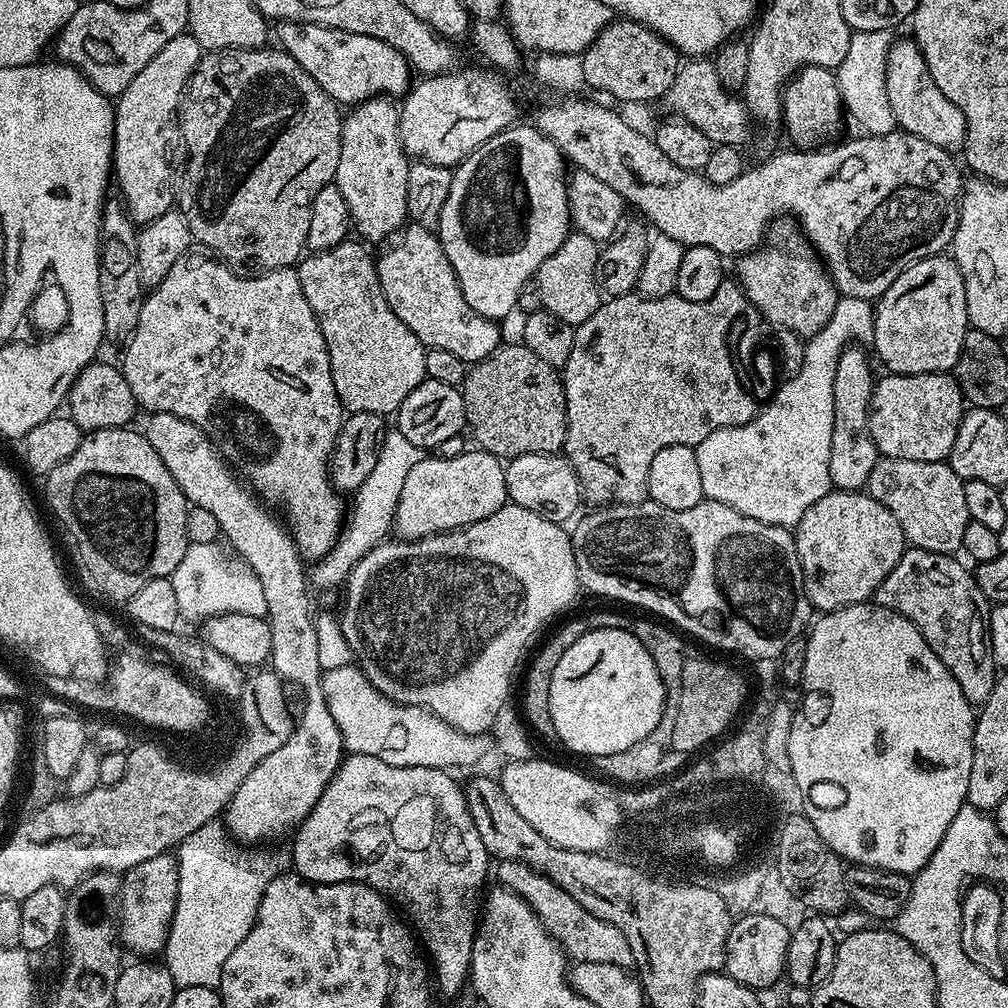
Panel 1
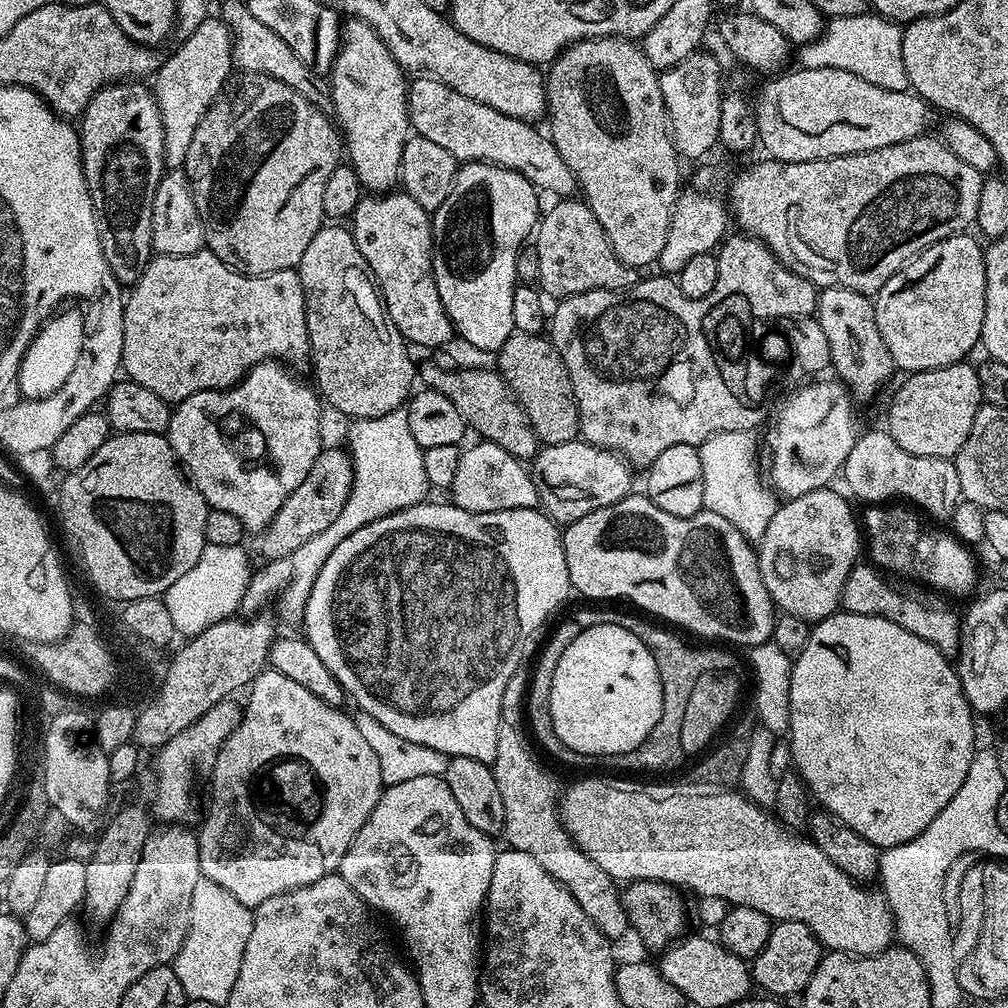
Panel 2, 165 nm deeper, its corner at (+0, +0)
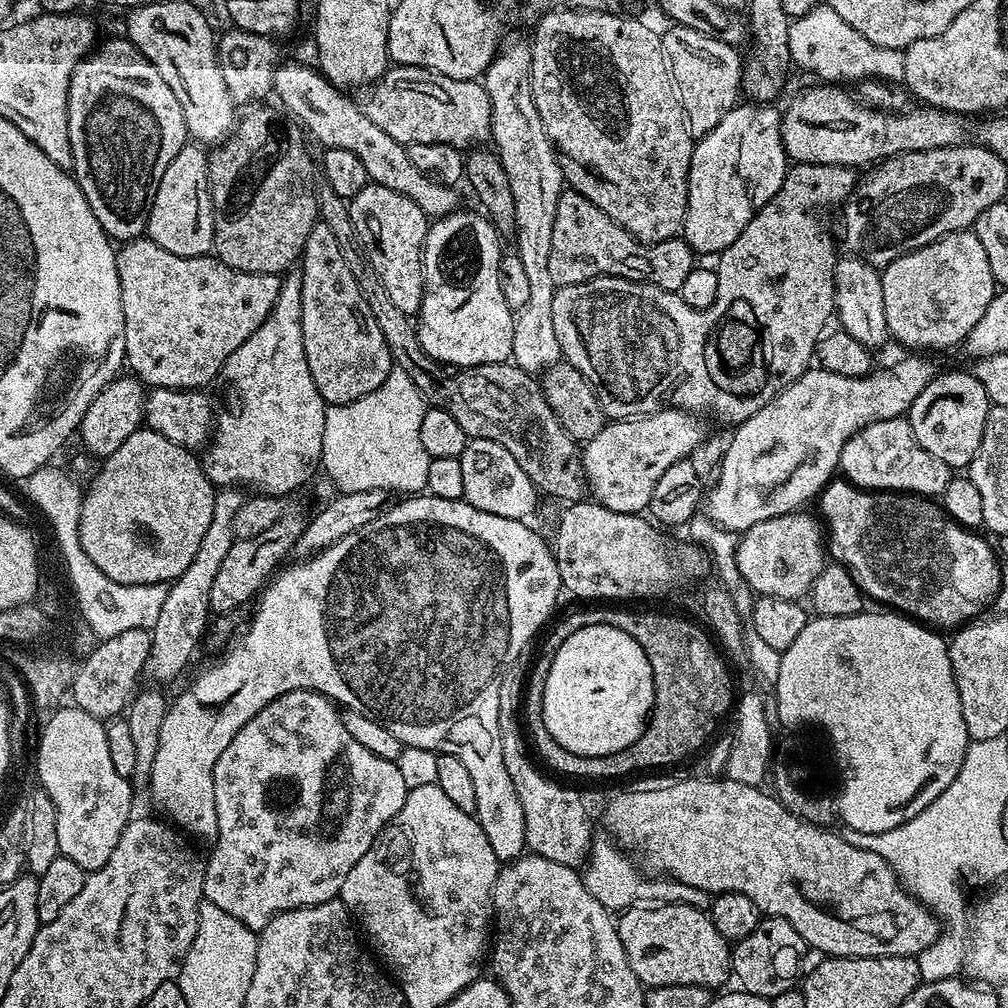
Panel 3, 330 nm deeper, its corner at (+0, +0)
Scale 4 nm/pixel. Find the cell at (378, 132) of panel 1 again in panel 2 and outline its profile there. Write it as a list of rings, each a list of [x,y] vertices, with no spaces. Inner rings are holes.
[[[345,19],[342,24],[342,47],[330,73],[330,108],[342,131],[347,163],[356,171],[361,189],[365,193],[387,194],[397,187],[402,150],[410,135],[408,85],[404,69],[398,66],[398,62],[382,42],[382,38],[378,38],[376,31],[364,20]]]

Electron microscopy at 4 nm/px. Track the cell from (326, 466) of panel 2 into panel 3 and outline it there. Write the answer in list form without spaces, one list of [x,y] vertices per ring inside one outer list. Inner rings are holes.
[[[286,514],[278,522],[274,522],[274,526],[262,530],[262,534],[254,538],[233,539],[230,550],[226,553],[226,559],[222,561],[222,566],[218,569],[218,574],[214,574],[214,586],[210,590],[210,602],[208,603],[209,609],[213,613],[220,612],[216,614],[232,614],[228,612],[242,607],[243,604],[251,605],[259,597],[265,585],[269,583],[273,573],[285,563],[283,560],[293,555],[292,547],[294,542],[298,542],[305,523],[305,517]]]

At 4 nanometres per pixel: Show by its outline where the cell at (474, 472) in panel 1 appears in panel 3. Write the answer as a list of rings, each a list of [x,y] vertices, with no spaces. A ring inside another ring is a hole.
[[[469,439],[458,458],[460,464],[460,488],[463,499],[486,514],[498,514],[498,518],[514,518],[527,521],[528,515],[536,508],[538,489],[526,478],[526,470],[514,462],[514,454],[498,442]]]

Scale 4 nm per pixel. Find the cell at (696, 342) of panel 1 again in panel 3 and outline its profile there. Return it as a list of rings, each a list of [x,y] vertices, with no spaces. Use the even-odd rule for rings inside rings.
[[[793,163],[784,176],[782,186],[766,206],[753,211],[750,222],[738,238],[722,253],[719,253],[720,264],[715,265],[718,274],[718,298],[709,308],[691,308],[682,302],[679,292],[667,292],[651,282],[627,280],[621,276],[599,276],[590,282],[581,284],[566,284],[557,287],[554,294],[554,334],[558,338],[560,355],[567,363],[574,366],[590,382],[590,386],[600,399],[600,405],[605,417],[612,420],[630,420],[637,416],[648,416],[651,412],[658,412],[665,406],[678,408],[693,414],[709,412],[717,416],[724,424],[735,426],[746,418],[758,414],[762,406],[776,399],[776,395],[784,388],[788,388],[802,374],[813,367],[816,347],[825,335],[826,320],[833,316],[836,310],[836,287],[834,286],[834,270],[838,259],[836,244],[830,233],[824,229],[824,224],[816,215],[827,210],[831,204],[843,205],[848,197],[856,190],[858,172],[855,168],[843,168],[837,164],[798,164]]]

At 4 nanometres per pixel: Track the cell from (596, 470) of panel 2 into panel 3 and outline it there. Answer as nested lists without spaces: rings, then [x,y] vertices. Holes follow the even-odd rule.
[[[665,406],[658,412],[651,412],[648,416],[637,416],[630,420],[612,420],[605,423],[594,438],[590,438],[583,445],[582,465],[587,487],[594,495],[595,503],[606,506],[615,512],[643,513],[648,507],[650,498],[654,494],[654,486],[658,486],[658,478],[674,466],[674,462],[689,459],[692,451],[704,440],[704,424],[699,415],[683,411],[671,406]]]

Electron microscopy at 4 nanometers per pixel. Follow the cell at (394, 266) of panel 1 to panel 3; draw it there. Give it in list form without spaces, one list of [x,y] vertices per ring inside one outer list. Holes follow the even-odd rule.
[[[371,182],[351,200],[348,213],[354,222],[368,261],[374,266],[378,278],[382,278],[386,294],[390,294],[390,302],[394,302],[394,306],[398,306],[402,314],[409,318],[415,317],[419,313],[424,297],[424,239],[428,233],[429,217],[424,216],[422,210],[418,210],[418,206],[410,202],[410,198],[398,194],[398,190],[390,190],[386,186],[378,186]]]

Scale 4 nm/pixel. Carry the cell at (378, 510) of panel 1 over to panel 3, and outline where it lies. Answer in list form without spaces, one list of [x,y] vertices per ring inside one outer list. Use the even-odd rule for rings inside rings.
[[[393,366],[390,374],[386,378],[386,382],[382,382],[382,386],[378,386],[378,390],[370,390],[370,394],[362,394],[362,398],[358,398],[354,402],[346,402],[345,404],[330,404],[324,410],[324,429],[322,430],[322,454],[320,462],[323,471],[328,471],[328,476],[333,480],[336,490],[341,493],[358,493],[361,490],[386,489],[390,494],[396,492],[404,492],[400,494],[418,494],[428,482],[428,475],[432,472],[434,461],[432,457],[426,454],[425,448],[422,446],[422,418],[424,417],[424,409],[426,401],[424,395],[418,390],[418,386],[414,386],[414,381],[410,379],[410,374],[406,374],[406,370]]]

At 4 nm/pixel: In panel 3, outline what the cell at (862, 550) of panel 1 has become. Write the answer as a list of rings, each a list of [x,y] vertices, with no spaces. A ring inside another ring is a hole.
[[[797,510],[758,522],[739,537],[738,570],[754,593],[798,601],[811,593],[814,578],[818,578],[826,563],[826,536],[821,521],[806,511]]]

